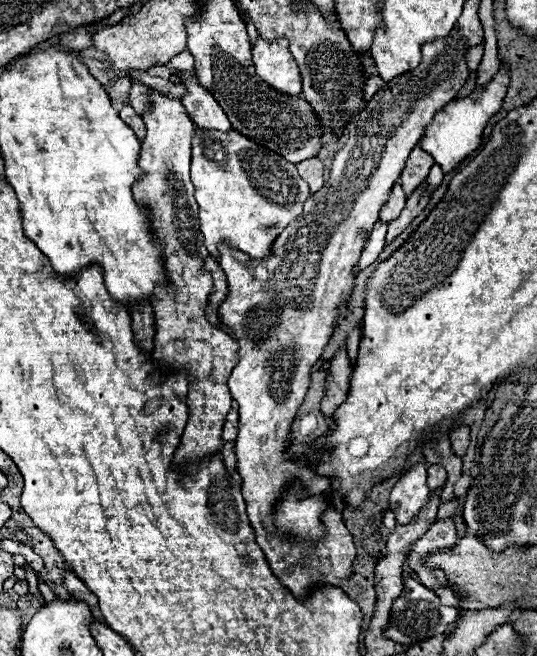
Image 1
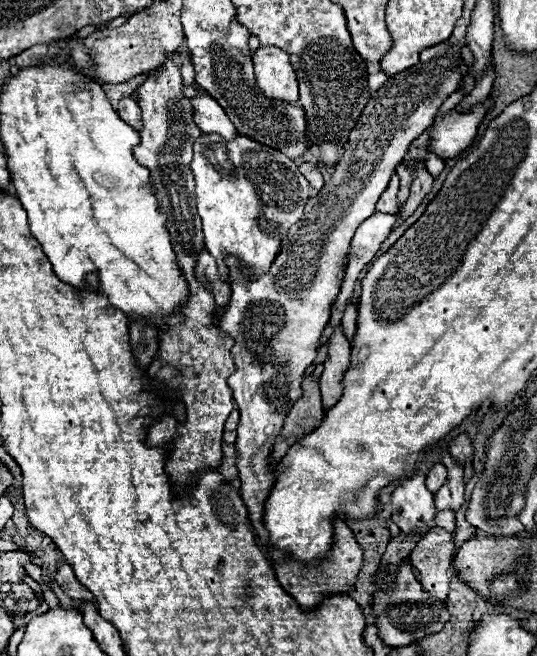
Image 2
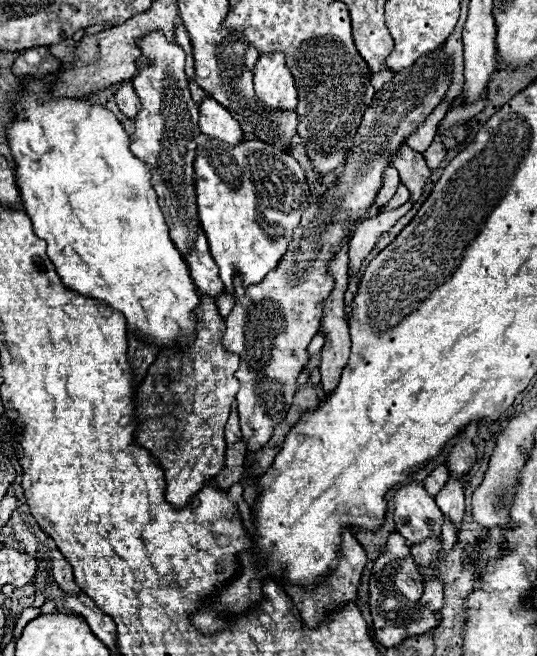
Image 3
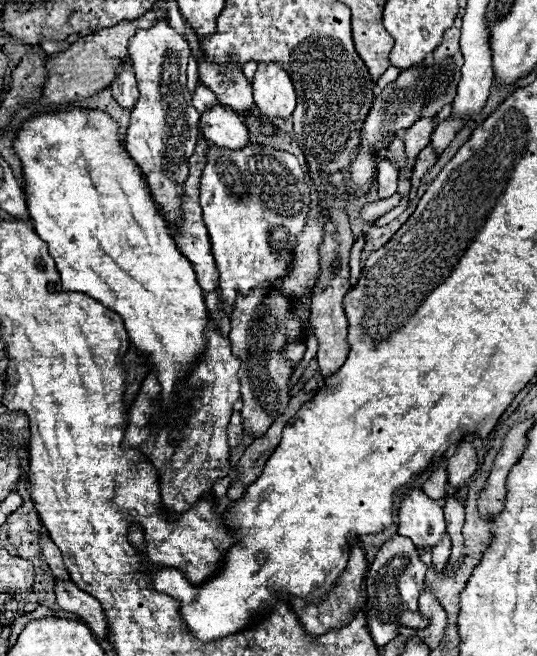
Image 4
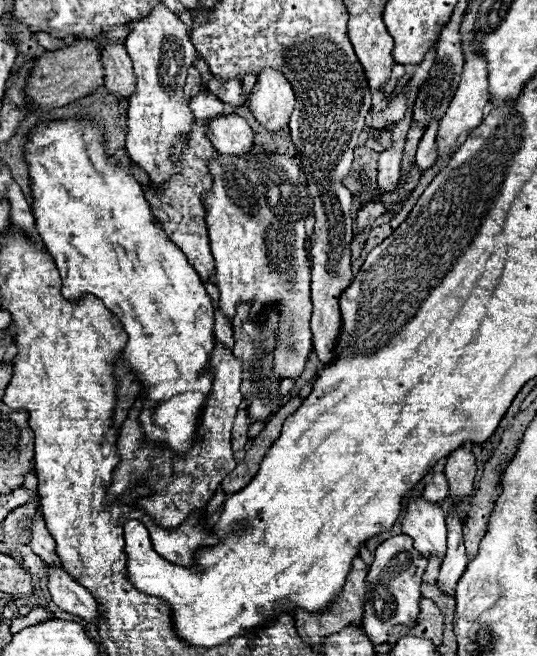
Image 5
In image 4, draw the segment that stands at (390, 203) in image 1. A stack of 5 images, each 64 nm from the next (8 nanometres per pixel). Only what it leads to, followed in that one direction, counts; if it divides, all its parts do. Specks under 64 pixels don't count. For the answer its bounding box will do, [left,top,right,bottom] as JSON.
[378,158,398,198]

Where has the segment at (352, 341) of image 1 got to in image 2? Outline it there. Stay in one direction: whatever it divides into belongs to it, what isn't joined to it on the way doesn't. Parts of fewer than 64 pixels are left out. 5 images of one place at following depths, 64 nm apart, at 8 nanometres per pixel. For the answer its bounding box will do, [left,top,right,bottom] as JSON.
[341,299,357,344]

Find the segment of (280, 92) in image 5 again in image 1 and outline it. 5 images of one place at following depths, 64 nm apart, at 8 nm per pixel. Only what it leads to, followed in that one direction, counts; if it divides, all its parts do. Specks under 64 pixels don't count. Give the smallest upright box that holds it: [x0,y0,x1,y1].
[252,40,302,96]

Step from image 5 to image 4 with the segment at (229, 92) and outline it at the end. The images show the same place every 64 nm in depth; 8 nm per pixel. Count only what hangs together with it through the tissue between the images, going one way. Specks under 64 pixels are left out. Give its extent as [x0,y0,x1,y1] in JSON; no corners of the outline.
[198,56,260,116]

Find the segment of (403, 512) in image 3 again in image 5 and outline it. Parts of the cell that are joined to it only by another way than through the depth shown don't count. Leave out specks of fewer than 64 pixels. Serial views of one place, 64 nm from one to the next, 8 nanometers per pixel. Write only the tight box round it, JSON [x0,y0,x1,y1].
[402,498,446,560]

